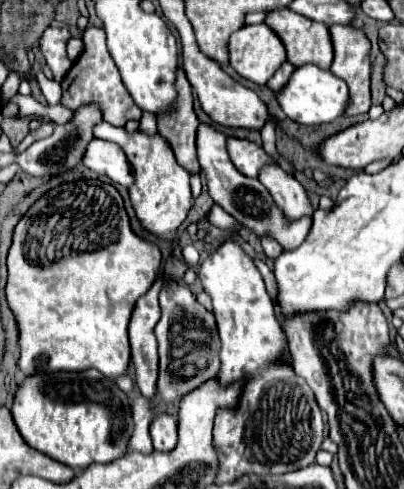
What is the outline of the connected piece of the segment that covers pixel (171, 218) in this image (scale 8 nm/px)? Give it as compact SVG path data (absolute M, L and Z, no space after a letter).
M99 122L93 128L93 138L111 140L125 150L125 156L131 164L133 178L135 178L135 182L129 186L129 198L139 224L155 238L171 242L171 250L179 248L177 230L185 222L189 208L193 204L193 198L189 188L189 176L177 164L177 160L173 160L173 152L169 152L169 144L165 144L165 140L161 140L159 134L147 136L139 130L135 134L127 134L125 128L113 128L111 124L105 124L105 122Z

